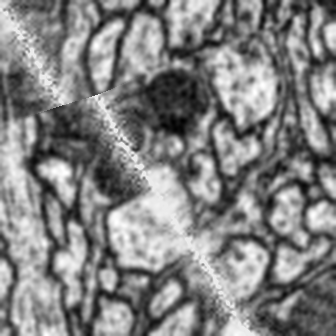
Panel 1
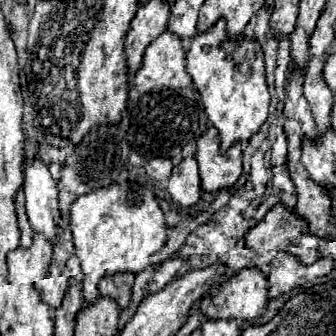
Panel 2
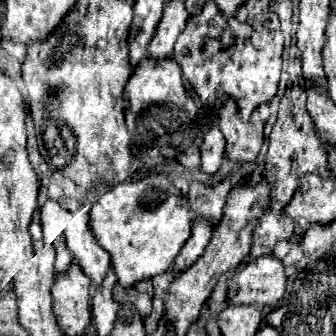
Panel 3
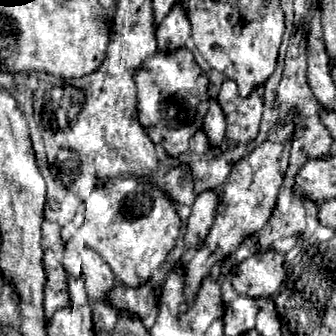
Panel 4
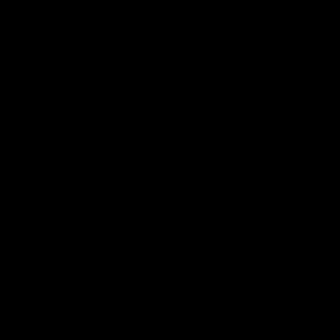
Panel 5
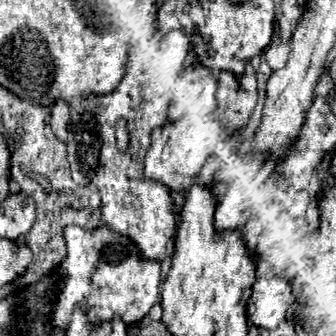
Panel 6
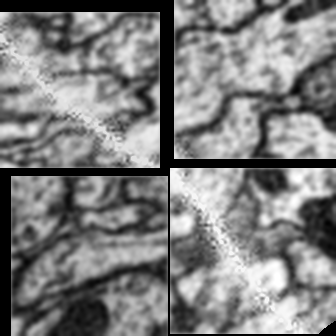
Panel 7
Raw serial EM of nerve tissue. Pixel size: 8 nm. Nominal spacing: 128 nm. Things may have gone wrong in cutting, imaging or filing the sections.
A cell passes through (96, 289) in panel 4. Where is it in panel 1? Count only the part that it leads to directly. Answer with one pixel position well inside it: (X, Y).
(58, 174)

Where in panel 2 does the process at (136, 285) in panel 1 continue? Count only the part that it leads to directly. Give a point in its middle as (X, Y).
(120, 287)

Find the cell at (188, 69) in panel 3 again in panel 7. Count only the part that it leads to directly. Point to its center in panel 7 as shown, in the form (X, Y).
(17, 204)

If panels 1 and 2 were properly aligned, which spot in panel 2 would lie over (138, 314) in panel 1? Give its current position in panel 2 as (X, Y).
(113, 303)

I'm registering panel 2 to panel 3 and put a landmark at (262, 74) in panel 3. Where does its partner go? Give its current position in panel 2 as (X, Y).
(250, 96)

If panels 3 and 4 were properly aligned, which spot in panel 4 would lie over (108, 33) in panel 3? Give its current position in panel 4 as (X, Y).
(112, 41)

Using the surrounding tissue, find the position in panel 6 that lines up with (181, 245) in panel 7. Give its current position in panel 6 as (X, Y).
(110, 145)

